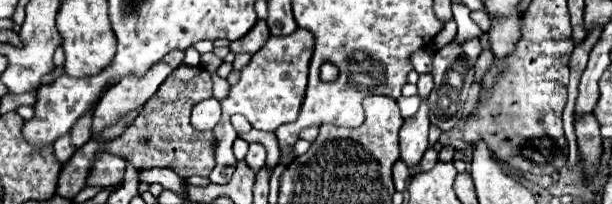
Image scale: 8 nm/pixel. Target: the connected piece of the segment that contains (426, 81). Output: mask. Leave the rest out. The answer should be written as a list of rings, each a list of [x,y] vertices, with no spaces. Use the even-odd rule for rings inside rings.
[[[422,73],[422,75],[420,75],[420,79],[418,79],[418,95],[420,95],[422,99],[426,99],[426,97],[430,95],[432,87],[434,87],[432,73]]]

